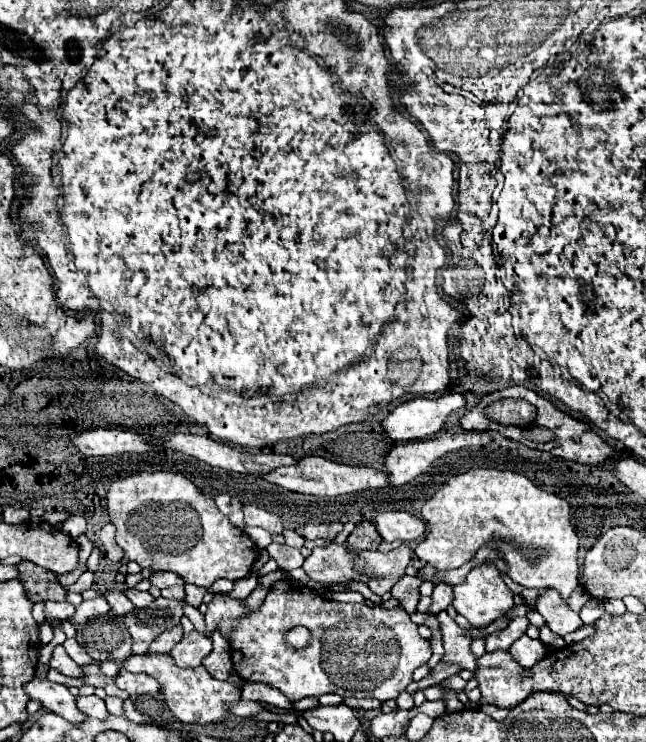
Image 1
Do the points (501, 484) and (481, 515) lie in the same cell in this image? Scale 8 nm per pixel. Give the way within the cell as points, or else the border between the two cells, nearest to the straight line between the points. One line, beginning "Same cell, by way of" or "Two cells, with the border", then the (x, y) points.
Same cell, by way of (501, 505)

